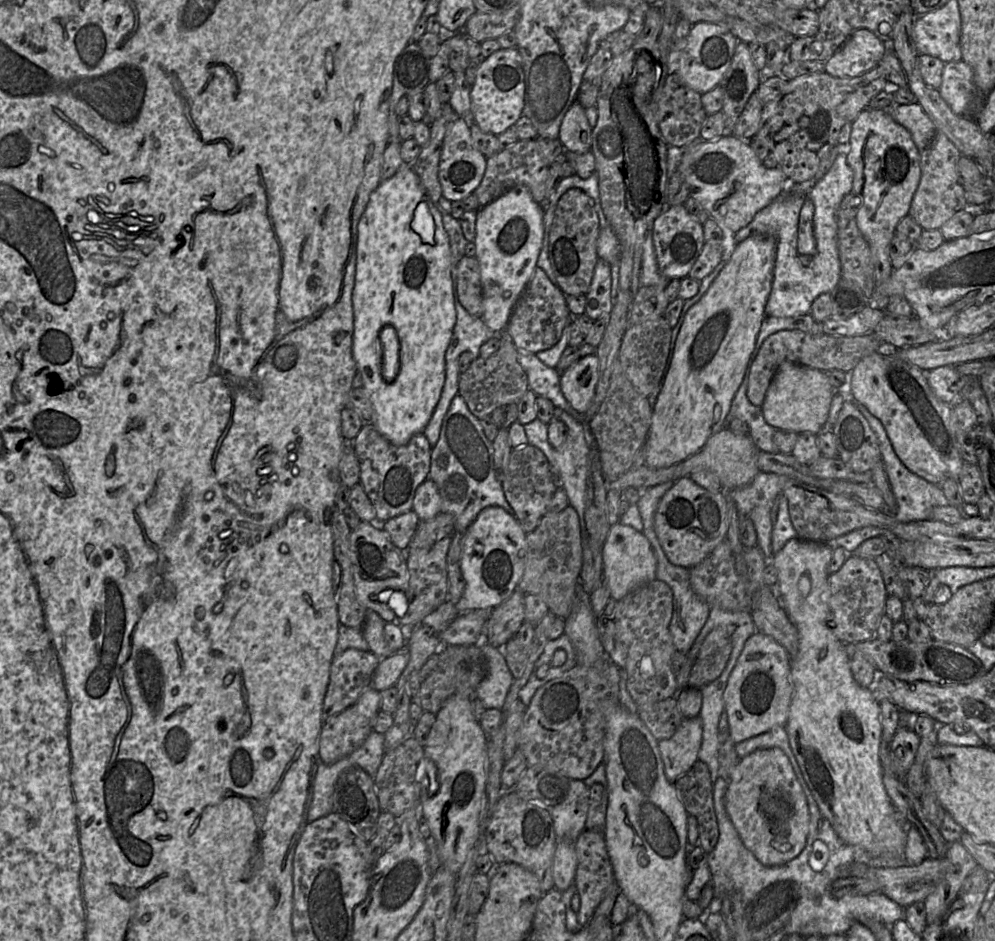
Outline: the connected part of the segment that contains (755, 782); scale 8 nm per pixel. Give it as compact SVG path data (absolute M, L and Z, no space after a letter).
M780 748L759 749L738 761L727 784L725 809L745 847L763 865L785 864L806 846L810 824L806 796Z

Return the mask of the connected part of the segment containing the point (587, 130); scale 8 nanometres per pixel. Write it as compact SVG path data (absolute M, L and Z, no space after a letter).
M575 100L562 120L558 139L565 151L586 153L591 151L592 130L585 108Z

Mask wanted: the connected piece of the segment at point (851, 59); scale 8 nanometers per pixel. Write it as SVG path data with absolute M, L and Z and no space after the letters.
M865 28L853 31L848 40L825 63L825 71L833 77L853 78L879 65L889 44Z

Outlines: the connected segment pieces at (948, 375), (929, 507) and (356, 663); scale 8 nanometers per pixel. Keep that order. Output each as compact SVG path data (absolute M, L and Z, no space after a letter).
M954 366L938 367L923 374L936 397L950 406L965 385L972 382L973 378L979 378L962 376Z
M856 402L858 409L867 419L872 431L875 433L880 447L881 458L888 476L891 490L896 499L896 510L894 520L896 522L913 522L919 520L932 520L931 513L935 507L949 506L949 502L941 486L930 483L926 479L909 470L895 452L887 432L881 423L870 411L861 403Z
M349 648L334 656L322 707L322 722L353 705L372 686L380 658L369 651Z

